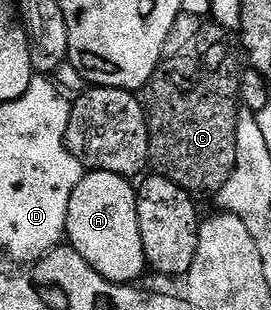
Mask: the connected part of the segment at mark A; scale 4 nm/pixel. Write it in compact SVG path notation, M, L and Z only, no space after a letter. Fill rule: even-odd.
M91 170L71 196L70 211L67 212L67 240L71 248L112 284L133 284L147 268L138 227L136 194L129 178L113 172Z

